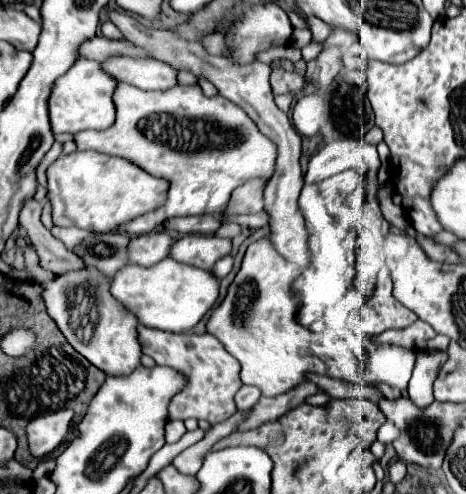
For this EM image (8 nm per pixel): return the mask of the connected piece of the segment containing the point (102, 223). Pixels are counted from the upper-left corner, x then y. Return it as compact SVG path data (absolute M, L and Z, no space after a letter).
M95 150L63 154L47 168L47 198L53 206L53 222L63 228L77 226L89 232L115 230L125 220L161 206L167 188L167 180L147 174L133 162Z

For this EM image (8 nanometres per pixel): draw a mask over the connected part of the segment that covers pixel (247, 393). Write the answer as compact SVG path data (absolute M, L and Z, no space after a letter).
M241 386L239 392L235 394L235 402L239 410L249 410L257 404L257 400L261 398L261 390L253 388L253 386Z

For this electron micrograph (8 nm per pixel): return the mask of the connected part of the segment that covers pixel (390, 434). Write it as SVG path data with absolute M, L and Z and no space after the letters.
M385 422L385 424L379 428L379 432L377 432L377 440L383 442L383 444L389 444L389 442L395 440L395 438L397 438L397 430L395 430L395 426L393 426L391 422Z

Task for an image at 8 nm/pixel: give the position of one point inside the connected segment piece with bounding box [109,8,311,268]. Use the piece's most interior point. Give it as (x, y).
(247, 85)

